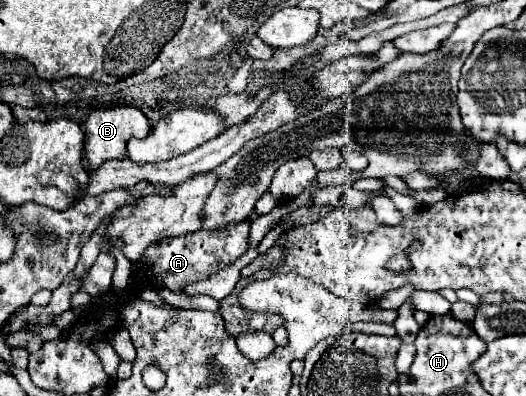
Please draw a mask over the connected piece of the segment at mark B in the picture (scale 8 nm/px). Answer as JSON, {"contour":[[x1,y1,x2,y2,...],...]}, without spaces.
{"contour":[[118,106,118,108,106,108,106,110,94,110,84,122,86,132,86,144,84,144,84,168,96,170,106,160,122,160,128,156,126,144,132,138,146,138,150,132,150,120,134,106]]}

